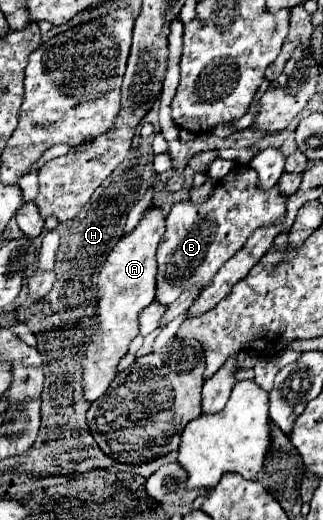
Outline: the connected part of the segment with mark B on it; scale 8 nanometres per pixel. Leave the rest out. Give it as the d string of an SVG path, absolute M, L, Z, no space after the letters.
M236 165L214 185L214 193L202 205L190 201L172 205L166 217L166 233L156 253L156 303L168 305L196 283L206 287L216 271L242 249L252 231L278 221L286 213L288 199L282 197L276 187L270 191L258 189L256 179L258 175L250 165Z

